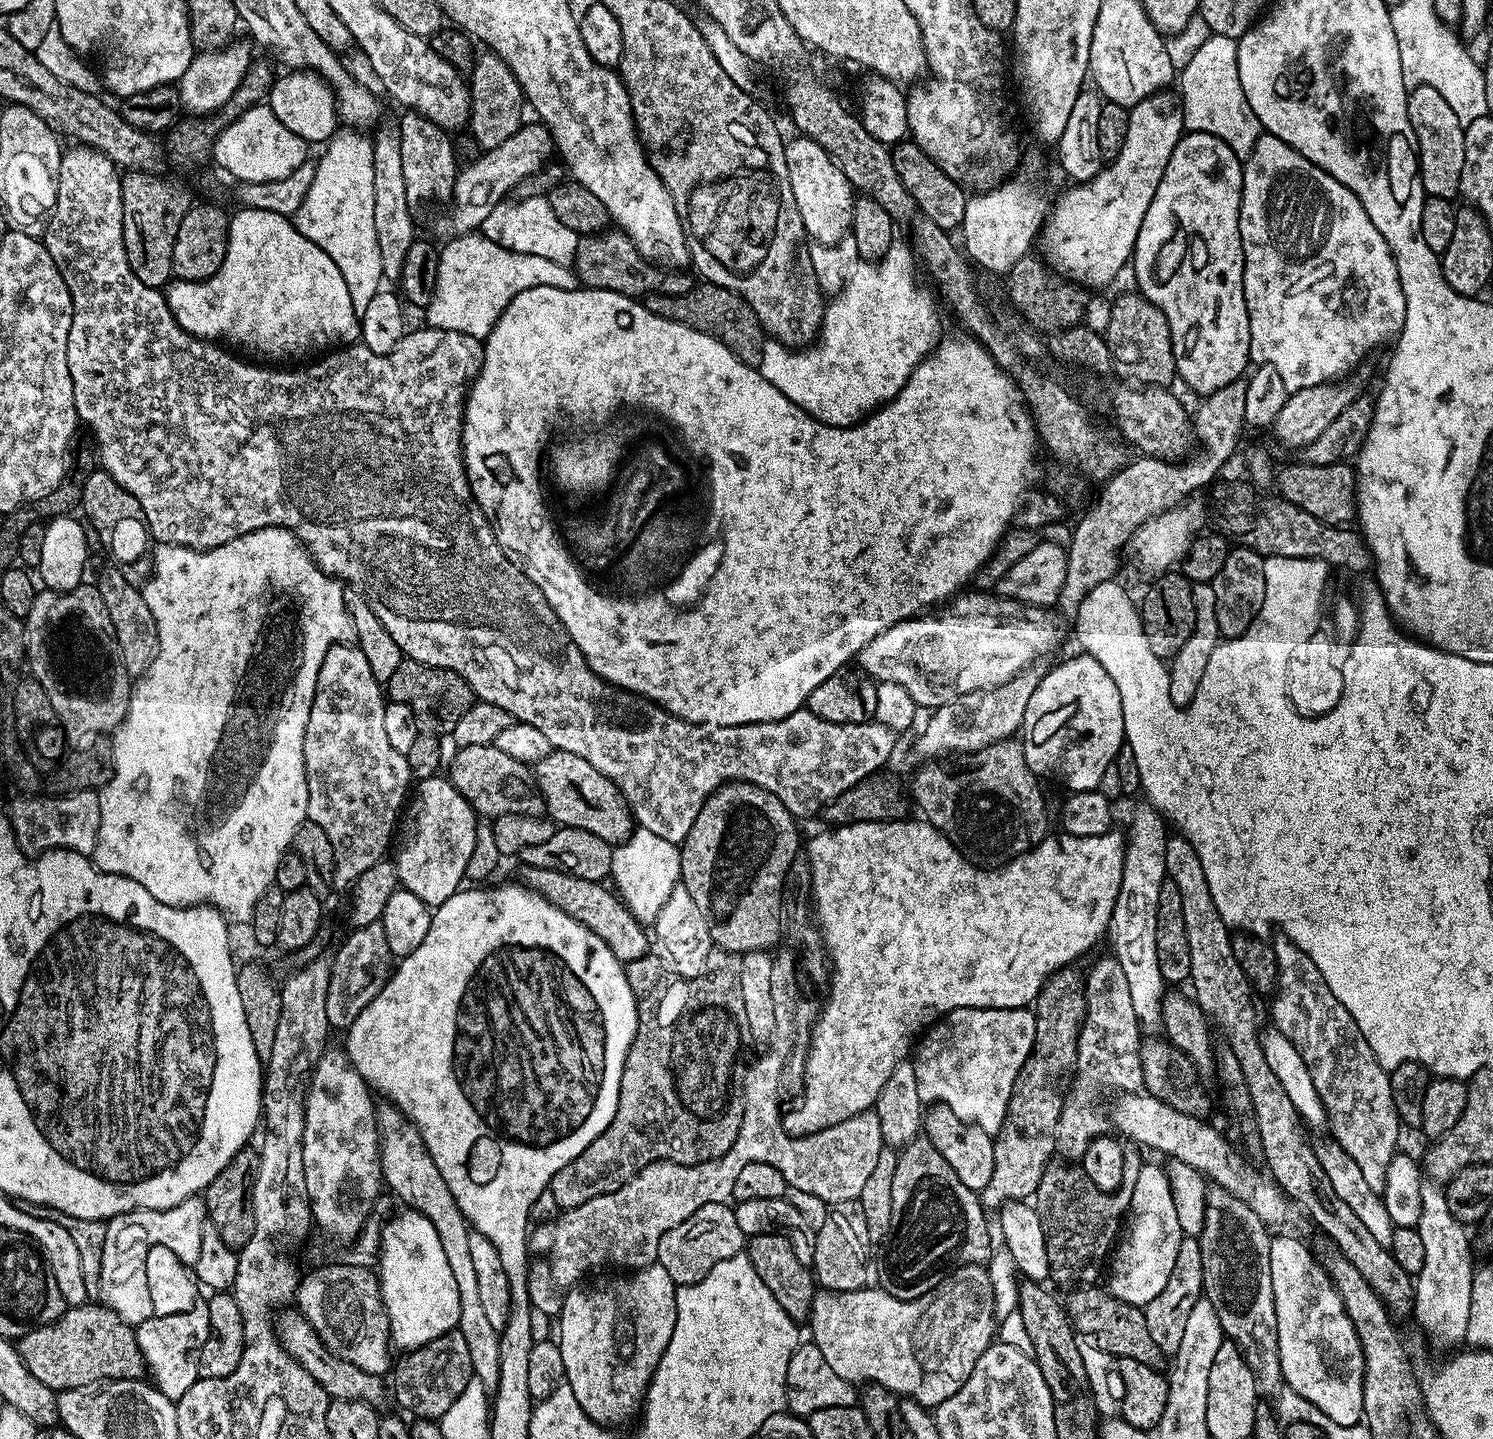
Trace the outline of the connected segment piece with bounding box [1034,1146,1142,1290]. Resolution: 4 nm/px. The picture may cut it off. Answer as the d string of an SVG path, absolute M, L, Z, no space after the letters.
M1125 1147L1124 1177L1115 1192L1098 1190L1098 1186L1087 1180L1079 1167L1046 1168L1034 1195L1034 1207L1040 1215L1046 1238L1046 1258L1050 1262L1048 1274L1051 1283L1061 1284L1067 1290L1075 1290L1081 1286L1095 1285L1099 1281L1096 1279L1109 1263L1110 1253L1117 1243L1116 1235L1119 1232L1121 1235L1122 1221L1132 1202L1134 1182L1138 1182L1138 1170L1142 1163L1140 1152L1139 1147Z

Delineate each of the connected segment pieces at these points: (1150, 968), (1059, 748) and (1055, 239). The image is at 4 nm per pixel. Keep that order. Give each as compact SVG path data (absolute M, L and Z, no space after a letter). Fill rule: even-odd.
M1144 802L1132 816L1126 827L1126 843L1124 846L1124 865L1122 866L1122 886L1118 886L1118 898L1114 902L1112 917L1108 923L1107 939L1112 939L1111 955L1122 966L1126 974L1126 982L1130 985L1130 1002L1134 1002L1134 1014L1138 1018L1141 1029L1148 1034L1161 1031L1166 985L1162 978L1162 970L1158 970L1158 894L1162 890L1162 882L1168 875L1166 870L1166 842L1170 832L1166 822L1151 804Z
M1079 654L1070 660L1064 660L1057 668L1052 668L1047 673L1041 675L1038 682L1038 690L1034 690L1033 696L1030 697L1030 706L1026 706L1026 714L1024 715L1024 723L1022 725L1022 743L1024 745L1024 757L1030 766L1030 770L1038 778L1044 776L1053 776L1056 780L1061 780L1068 787L1069 793L1074 792L1090 792L1099 789L1102 782L1102 774L1106 774L1106 766L1116 763L1116 756L1120 752L1120 747L1125 744L1124 739L1124 723L1122 722L1122 698L1118 698L1118 686L1114 686L1114 678L1110 678L1110 674L1106 674L1106 670L1102 670L1102 666L1093 656L1087 654Z
M1161 90L1130 109L1126 138L1115 160L1091 180L1073 183L1051 205L1043 223L1042 259L1056 275L1093 290L1106 287L1123 268L1125 271L1166 162L1185 131L1184 110L1175 91Z

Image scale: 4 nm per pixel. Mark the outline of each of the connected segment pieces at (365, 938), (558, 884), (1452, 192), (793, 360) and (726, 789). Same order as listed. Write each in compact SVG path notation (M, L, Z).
M378 922L349 933L348 941L337 950L336 957L331 957L332 973L326 994L326 1018L333 1029L340 1028L340 1030L347 1030L356 1021L358 1014L362 1014L362 1010L366 1010L366 1006L374 1002L374 998L384 989L394 971L394 957L390 950L390 942L386 940L386 930Z
M521 867L519 883L531 892L536 892L542 898L546 898L558 910L570 914L582 926L594 930L610 950L625 965L640 960L650 952L650 932L638 918L634 918L631 910L624 905L624 901L611 887L605 886L599 880L587 880L586 878L574 878L574 874L562 874L558 870L546 870L545 868Z
M1425 84L1411 89L1408 93L1408 117L1412 133L1416 139L1414 145L1420 162L1420 181L1428 196L1437 196L1452 200L1460 191L1460 175L1464 165L1464 129L1458 114L1434 90Z
M893 242L880 260L857 263L841 292L827 301L818 343L797 350L775 338L765 339L759 366L762 378L766 378L770 386L782 390L782 394L803 412L835 428L850 428L877 408L890 403L908 385L910 374L914 374L917 366L936 349L942 335L940 316L932 296L916 281L912 256L914 260L913 249L911 252L906 245Z
M730 780L726 784L721 784L719 790L712 793L711 798L702 806L694 826L690 826L690 834L683 844L679 845L680 878L686 886L686 890L690 890L690 898L694 898L698 910L702 910L702 918L706 918L712 943L719 951L721 948L724 952L738 952L737 954L752 951L767 952L775 949L781 943L780 911L784 908L784 879L787 878L788 871L791 870L792 863L796 860L796 851L799 848L801 851L802 848L802 840L800 844L800 832L796 829L796 824L798 824L797 817L792 816L790 810L786 810L786 806L782 806L782 802L777 796L770 794L770 790L760 788L757 784L751 784L745 780Z

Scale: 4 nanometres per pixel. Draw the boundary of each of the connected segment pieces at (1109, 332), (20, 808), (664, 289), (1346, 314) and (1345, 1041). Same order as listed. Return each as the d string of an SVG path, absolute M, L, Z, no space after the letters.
M1139 291L1124 292L1112 304L1108 312L1108 325L1102 328L1104 341L1112 355L1111 367L1128 382L1140 386L1168 388L1171 380L1177 379L1174 350L1170 338L1170 326L1166 322L1166 314L1158 310Z
M95 791L71 794L20 794L6 808L8 821L16 834L18 846L25 854L50 852L53 848L68 848L91 857L98 842L100 797Z
M605 230L591 236L581 236L576 257L571 262L577 281L583 287L598 290L614 290L623 296L643 298L662 294L677 296L686 294L694 287L694 280L688 276L679 276L679 271L654 264L646 259L626 233L619 230Z
M1260 134L1256 137L1252 151L1243 161L1244 185L1240 195L1240 217L1238 230L1242 238L1242 254L1244 255L1244 297L1246 310L1250 318L1250 360L1253 365L1269 364L1278 370L1282 382L1286 382L1289 393L1297 392L1310 386L1318 386L1339 381L1351 368L1356 368L1364 360L1364 355L1379 344L1395 341L1400 335L1400 327L1404 324L1406 314L1406 298L1402 294L1402 286L1398 282L1396 259L1390 254L1390 246L1386 246L1386 238L1378 234L1378 226L1370 222L1370 214L1362 206L1362 202L1338 178L1326 174L1314 162L1302 158L1298 150L1286 146L1282 138Z
M1280 934L1277 937L1274 947L1278 978L1271 997L1271 1023L1286 1034L1298 1054L1302 1054L1302 1062L1306 1062L1306 1070L1310 1070L1310 1078L1314 1078L1314 1088L1328 1115L1331 1137L1362 1170L1369 1186L1376 1193L1383 1193L1386 1166L1390 1166L1390 1158L1396 1156L1396 1143L1402 1133L1390 1094L1389 1069L1374 1058L1374 1050L1370 1050L1362 1030L1358 1030L1356 1019L1338 998L1334 998L1313 960L1287 936Z

